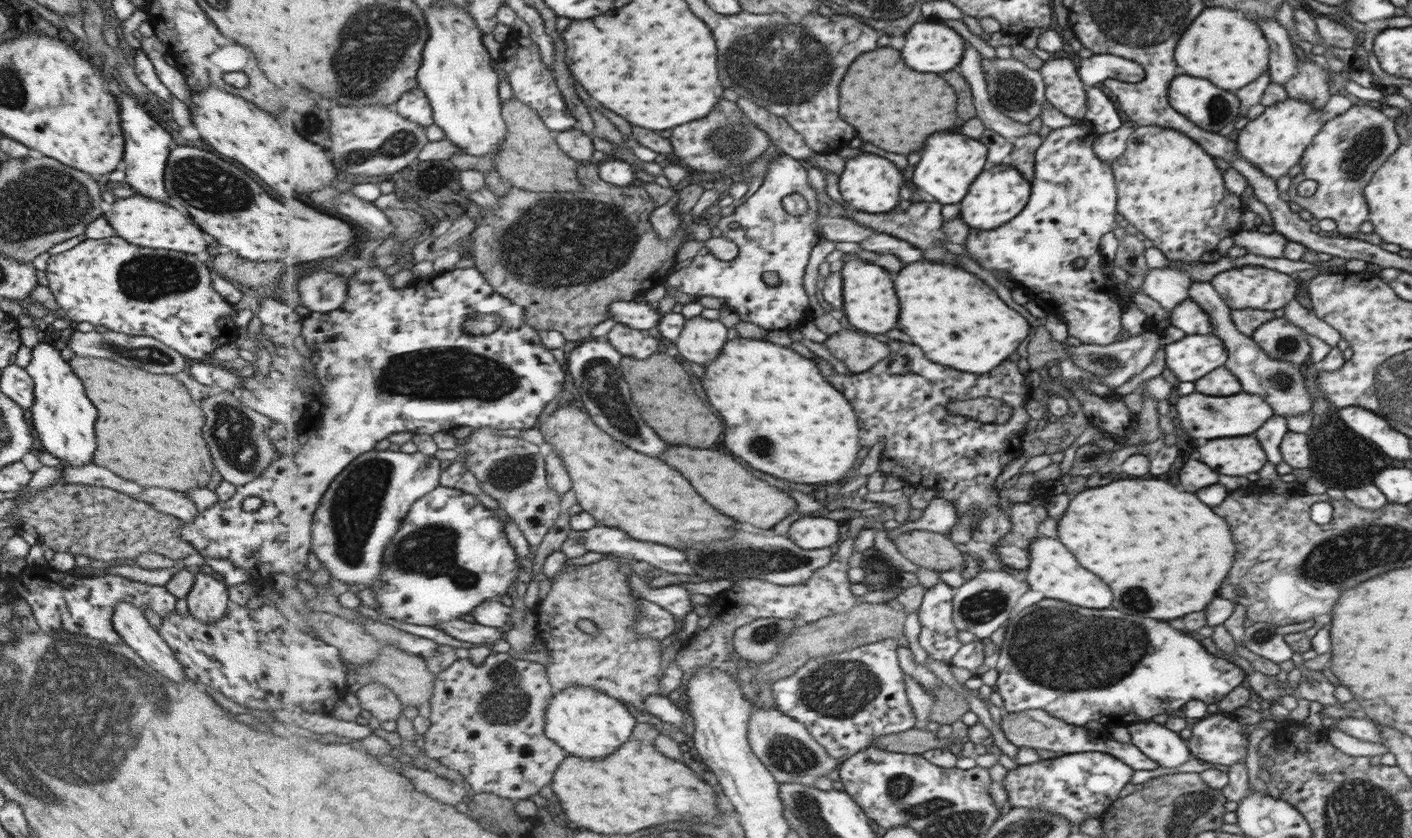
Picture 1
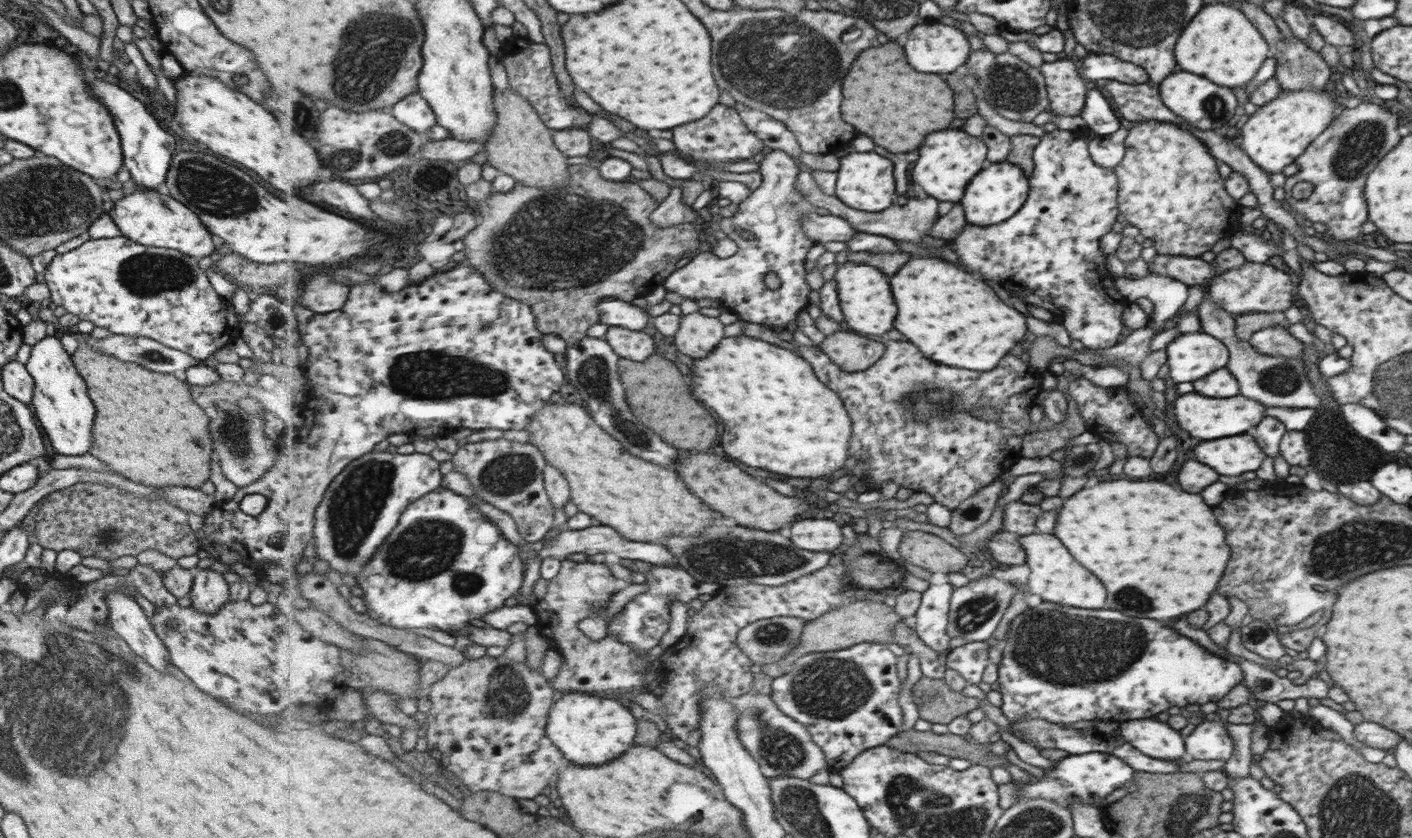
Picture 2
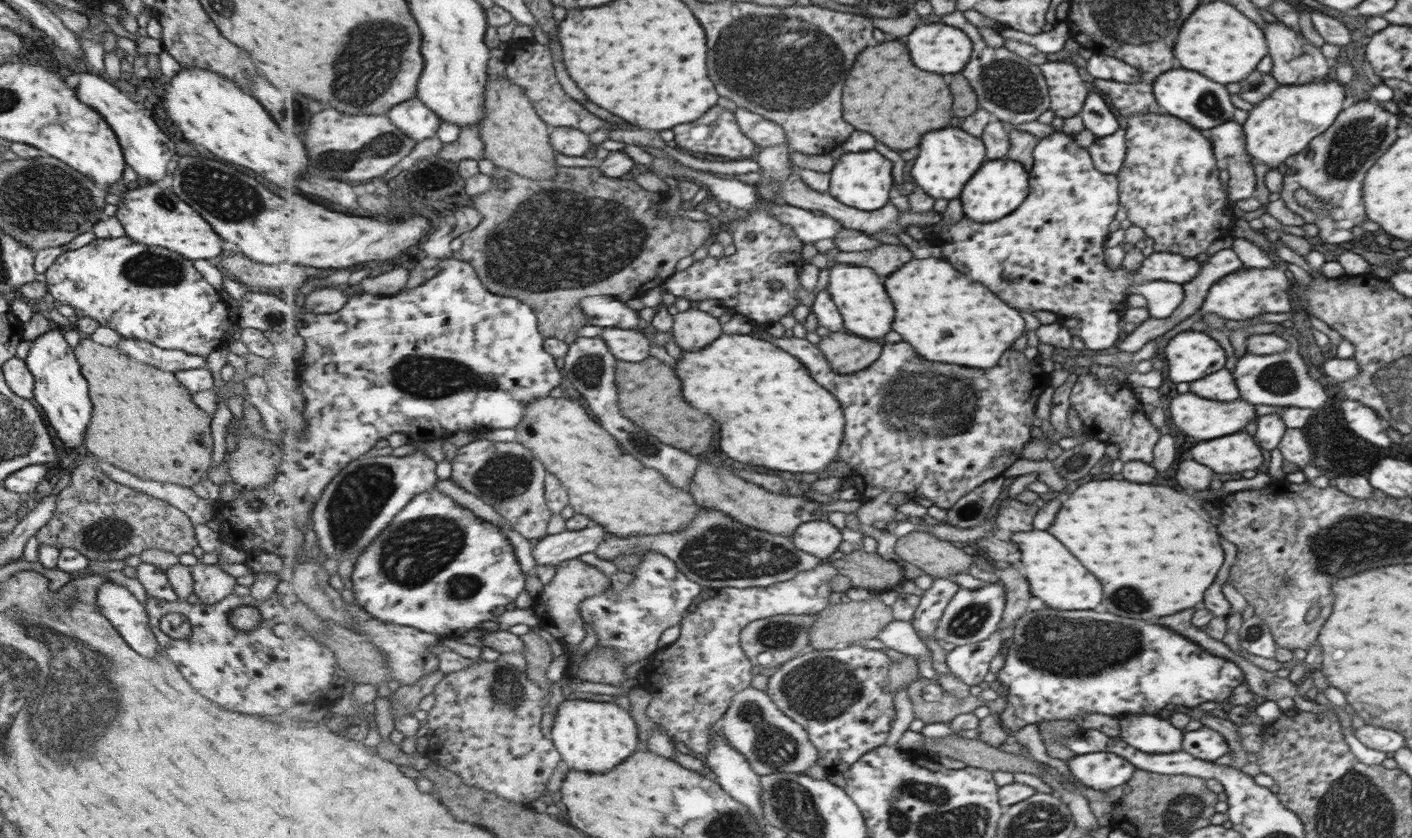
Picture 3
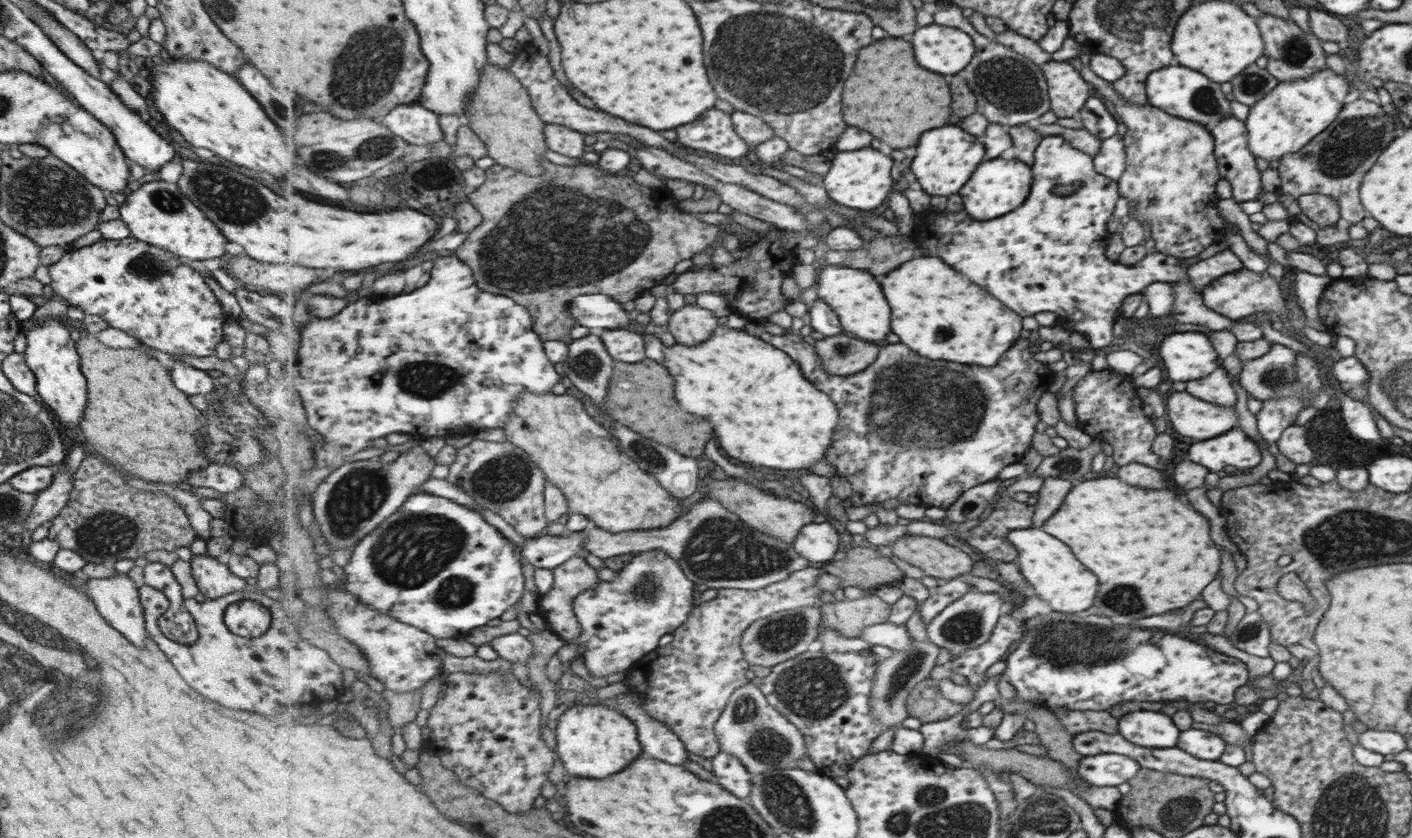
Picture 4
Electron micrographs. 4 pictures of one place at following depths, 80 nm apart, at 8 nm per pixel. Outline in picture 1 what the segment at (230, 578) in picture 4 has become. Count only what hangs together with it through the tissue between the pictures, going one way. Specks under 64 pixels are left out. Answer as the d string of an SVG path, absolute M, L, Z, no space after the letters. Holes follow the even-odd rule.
M196 573L185 597L188 613L194 619L209 624L224 615L230 606L227 587L206 573Z

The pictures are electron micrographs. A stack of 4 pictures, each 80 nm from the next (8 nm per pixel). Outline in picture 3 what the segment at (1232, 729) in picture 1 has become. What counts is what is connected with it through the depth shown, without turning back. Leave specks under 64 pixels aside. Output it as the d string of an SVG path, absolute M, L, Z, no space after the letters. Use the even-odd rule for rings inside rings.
M1202 726L1183 734L1181 751L1202 761L1214 761L1227 752L1227 744L1221 733L1212 728Z

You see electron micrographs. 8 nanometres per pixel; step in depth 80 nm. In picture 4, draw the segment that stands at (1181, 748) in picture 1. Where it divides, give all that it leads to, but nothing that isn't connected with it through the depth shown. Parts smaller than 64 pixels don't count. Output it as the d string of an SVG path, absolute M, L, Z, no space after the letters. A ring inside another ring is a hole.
M1137 710L1119 718L1118 733L1129 742L1145 748L1166 749L1175 747L1180 729L1173 726L1172 718L1151 712Z

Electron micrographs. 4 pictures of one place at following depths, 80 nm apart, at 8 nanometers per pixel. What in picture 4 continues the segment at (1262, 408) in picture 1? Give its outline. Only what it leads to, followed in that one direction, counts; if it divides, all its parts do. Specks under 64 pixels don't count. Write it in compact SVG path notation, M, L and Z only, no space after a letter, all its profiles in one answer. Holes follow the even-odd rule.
M1185 391L1171 393L1165 406L1170 428L1175 433L1193 440L1207 440L1219 436L1221 432L1233 428L1237 420L1234 406L1213 406L1209 402L1197 400L1197 397Z

